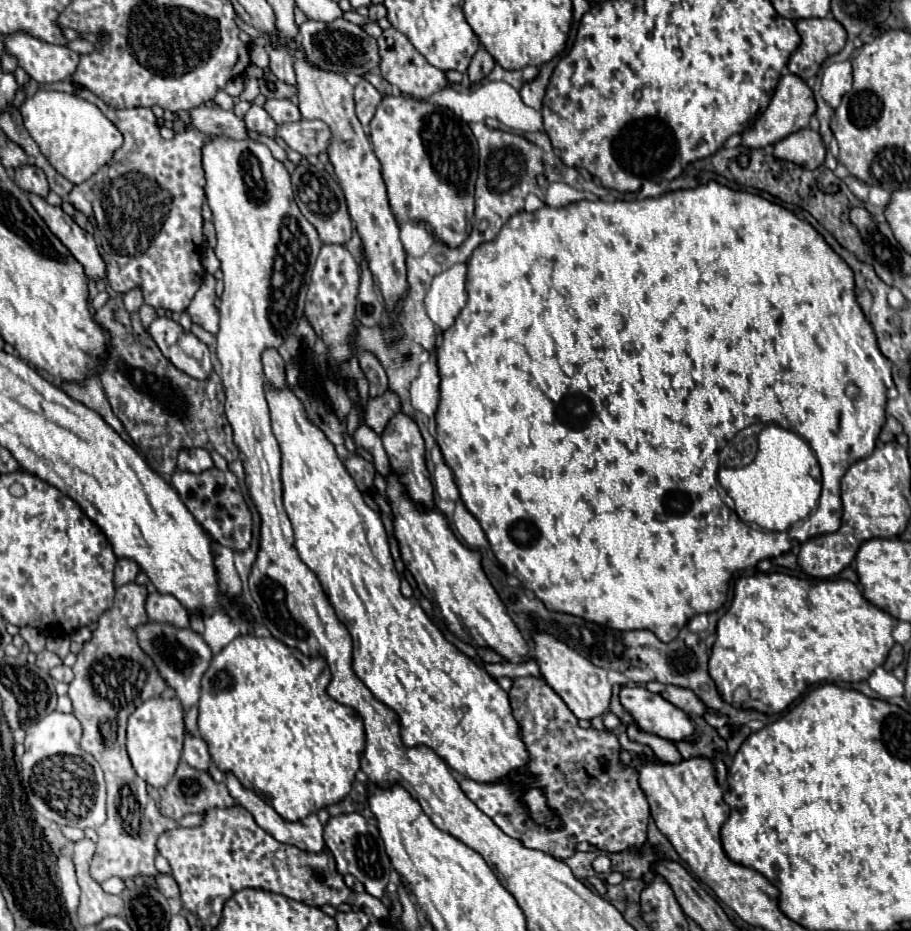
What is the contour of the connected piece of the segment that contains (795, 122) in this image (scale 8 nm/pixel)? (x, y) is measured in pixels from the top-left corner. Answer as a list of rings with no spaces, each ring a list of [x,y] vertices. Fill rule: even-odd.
[[[787,73],[781,77],[775,95],[769,103],[769,107],[749,125],[745,127],[745,131],[741,133],[741,145],[743,147],[753,147],[753,149],[761,149],[761,147],[769,147],[781,139],[785,139],[787,135],[803,129],[809,125],[809,117],[815,113],[815,99],[813,99],[813,91],[807,87],[807,83],[793,75]]]

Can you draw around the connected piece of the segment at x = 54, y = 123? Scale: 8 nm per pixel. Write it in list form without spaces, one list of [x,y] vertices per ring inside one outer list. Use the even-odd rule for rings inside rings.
[[[39,89],[21,105],[21,117],[25,129],[39,145],[49,163],[71,183],[87,181],[99,167],[103,167],[115,149],[121,147],[123,135],[119,129],[99,111],[97,105],[69,93]]]

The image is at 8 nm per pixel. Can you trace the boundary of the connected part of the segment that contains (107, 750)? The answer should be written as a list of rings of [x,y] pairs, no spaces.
[[[127,583],[115,591],[113,607],[107,609],[93,631],[91,641],[83,643],[73,665],[75,679],[69,683],[69,699],[73,701],[73,715],[81,721],[83,739],[81,747],[91,753],[105,773],[107,783],[107,821],[97,829],[99,841],[91,861],[91,875],[97,883],[109,877],[155,879],[157,839],[177,823],[163,817],[145,789],[145,781],[133,771],[125,749],[127,717],[147,699],[159,697],[167,683],[157,675],[157,665],[137,643],[137,627],[149,623],[145,615],[145,599],[149,591],[145,585]]]

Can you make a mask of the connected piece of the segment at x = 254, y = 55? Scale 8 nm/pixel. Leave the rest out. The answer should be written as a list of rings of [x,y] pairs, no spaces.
[[[261,45],[259,47],[251,47],[251,61],[261,69],[269,67],[269,57],[267,57],[267,53],[265,53],[265,49]]]

